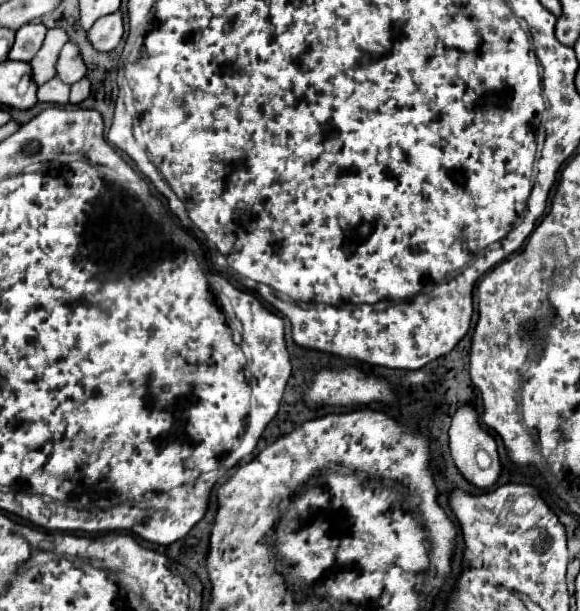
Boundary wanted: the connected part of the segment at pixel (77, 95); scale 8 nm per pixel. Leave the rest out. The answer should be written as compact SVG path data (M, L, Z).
M85 77L85 79L71 85L71 99L69 101L71 103L81 103L83 99L89 97L89 93L91 93L91 81Z

